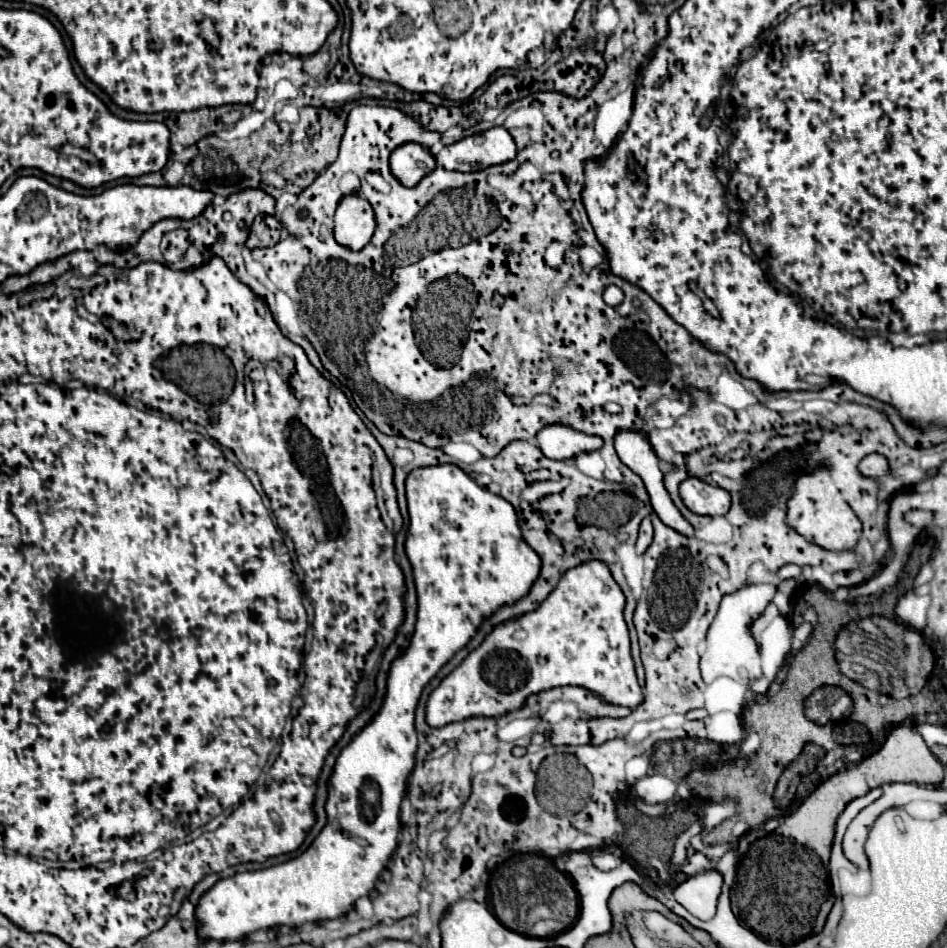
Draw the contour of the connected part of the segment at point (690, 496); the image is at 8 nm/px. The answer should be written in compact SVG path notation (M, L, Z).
M688 477L680 483L680 497L696 515L726 515L730 509L730 493L720 487L712 487L698 477Z

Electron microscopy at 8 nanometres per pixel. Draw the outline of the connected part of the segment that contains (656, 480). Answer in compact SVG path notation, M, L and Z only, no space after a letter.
M620 429L620 431L616 433L616 437L614 437L614 445L616 445L616 453L618 453L620 461L622 461L624 465L628 465L636 475L642 477L642 481L644 481L644 485L646 485L646 491L648 491L648 495L650 495L654 513L660 517L660 521L662 521L664 525L676 529L678 533L692 537L692 535L694 535L692 525L680 515L680 511L678 511L676 505L672 503L672 499L670 499L670 495L668 495L666 487L664 487L664 475L662 475L662 471L660 471L660 459L656 457L656 453L654 453L654 449L652 449L652 445L650 445L650 441L648 441L648 435L646 435L644 431L622 431L622 429Z

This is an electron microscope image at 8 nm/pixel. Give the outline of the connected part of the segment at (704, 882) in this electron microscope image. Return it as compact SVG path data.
M716 869L688 877L674 889L676 901L688 909L694 917L708 921L716 913L716 903L722 891L722 873Z

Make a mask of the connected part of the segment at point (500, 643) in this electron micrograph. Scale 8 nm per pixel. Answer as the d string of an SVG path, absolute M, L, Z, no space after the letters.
M588 561L566 571L538 609L496 625L480 643L480 647L470 651L468 657L446 679L442 679L442 683L428 697L426 723L430 727L444 727L448 723L476 715L498 717L522 707L528 695L562 685L580 685L598 693L608 703L634 709L642 703L644 695L636 681L630 655L630 637L622 611L624 593L620 591L618 583L612 579L610 569L604 563Z

